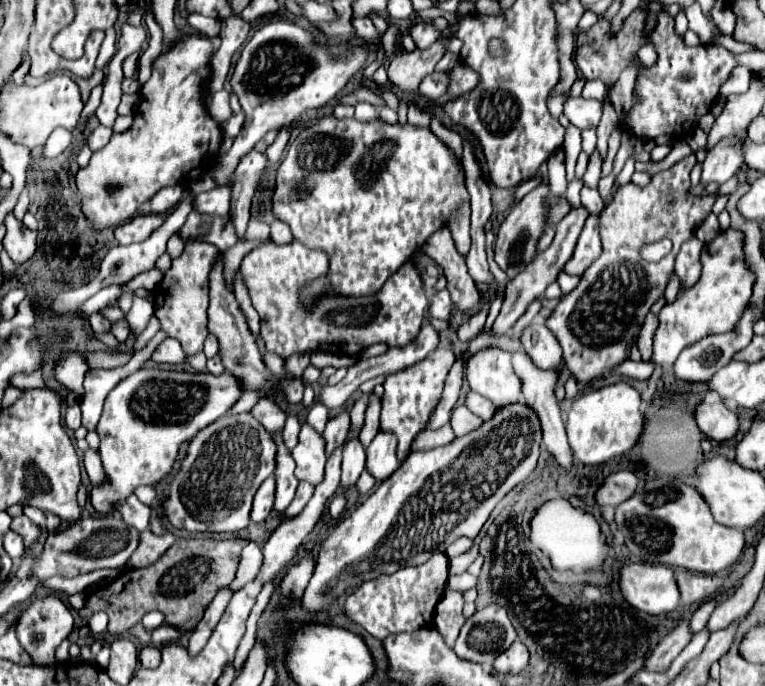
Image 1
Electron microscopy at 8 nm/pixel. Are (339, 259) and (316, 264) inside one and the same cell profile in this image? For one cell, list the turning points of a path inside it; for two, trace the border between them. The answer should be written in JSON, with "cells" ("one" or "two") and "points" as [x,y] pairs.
{"cells":"two","points":[[294,241],[305,245],[307,248],[322,250],[328,256],[329,262],[326,276],[321,276],[307,282],[299,290],[299,300],[301,301]]}

